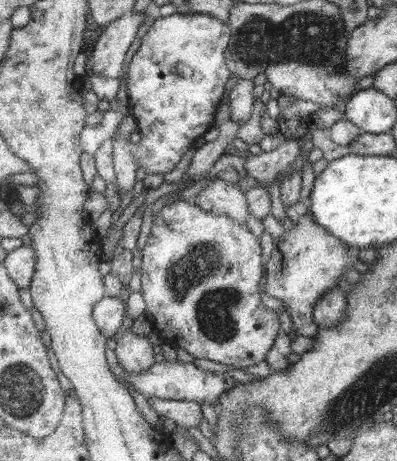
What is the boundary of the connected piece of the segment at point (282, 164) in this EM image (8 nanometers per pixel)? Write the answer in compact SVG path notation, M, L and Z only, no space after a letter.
M301 136L285 137L285 142L281 143L274 151L265 151L259 155L252 155L250 153L240 153L245 158L244 167L247 174L259 182L261 188L265 188L267 184L275 182L279 174L284 174L289 167L297 160L300 155L300 147L302 146Z

